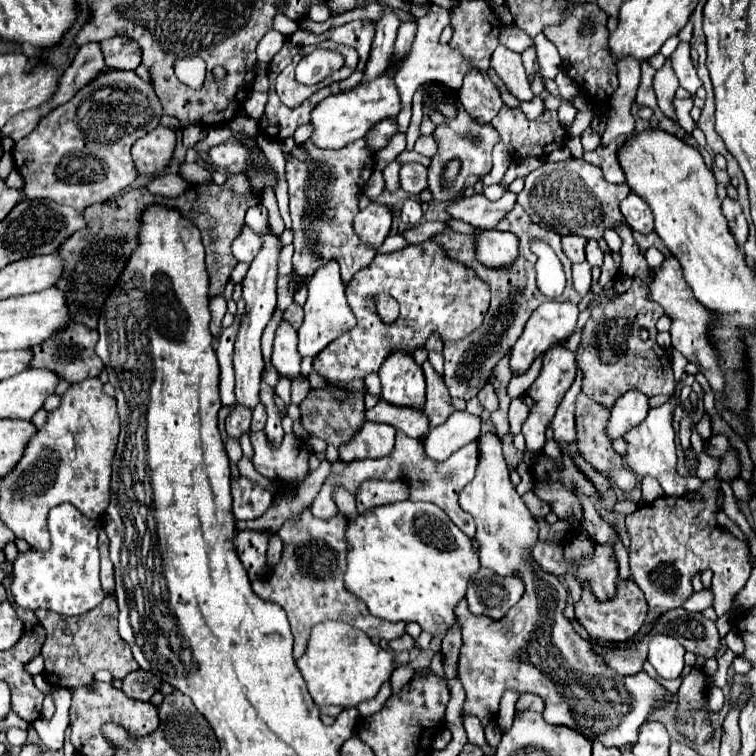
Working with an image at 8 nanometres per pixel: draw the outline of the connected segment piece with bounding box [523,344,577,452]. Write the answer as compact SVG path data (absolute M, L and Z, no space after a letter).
M557 344L553 348L549 348L543 356L543 370L539 374L539 378L529 386L527 394L535 400L535 408L531 408L527 422L523 424L523 436L525 436L525 452L541 452L543 444L545 444L545 430L557 410L557 406L561 404L565 392L571 388L573 380L575 380L575 352L571 352L565 344Z

